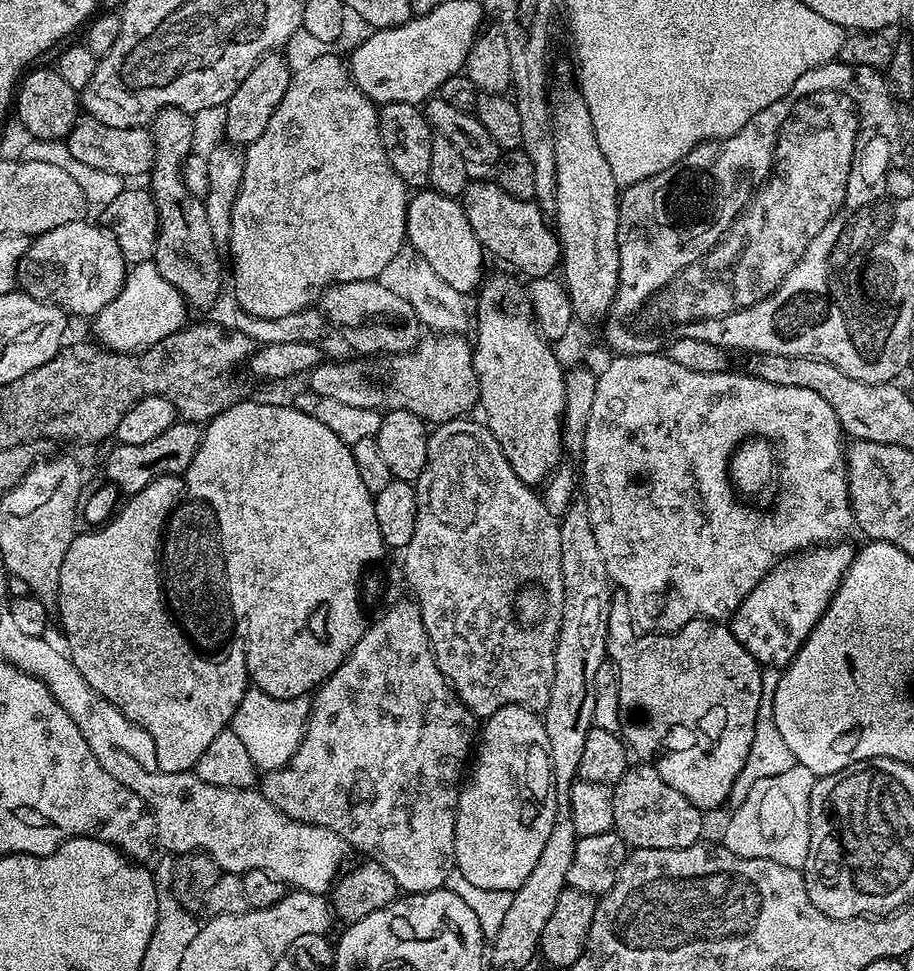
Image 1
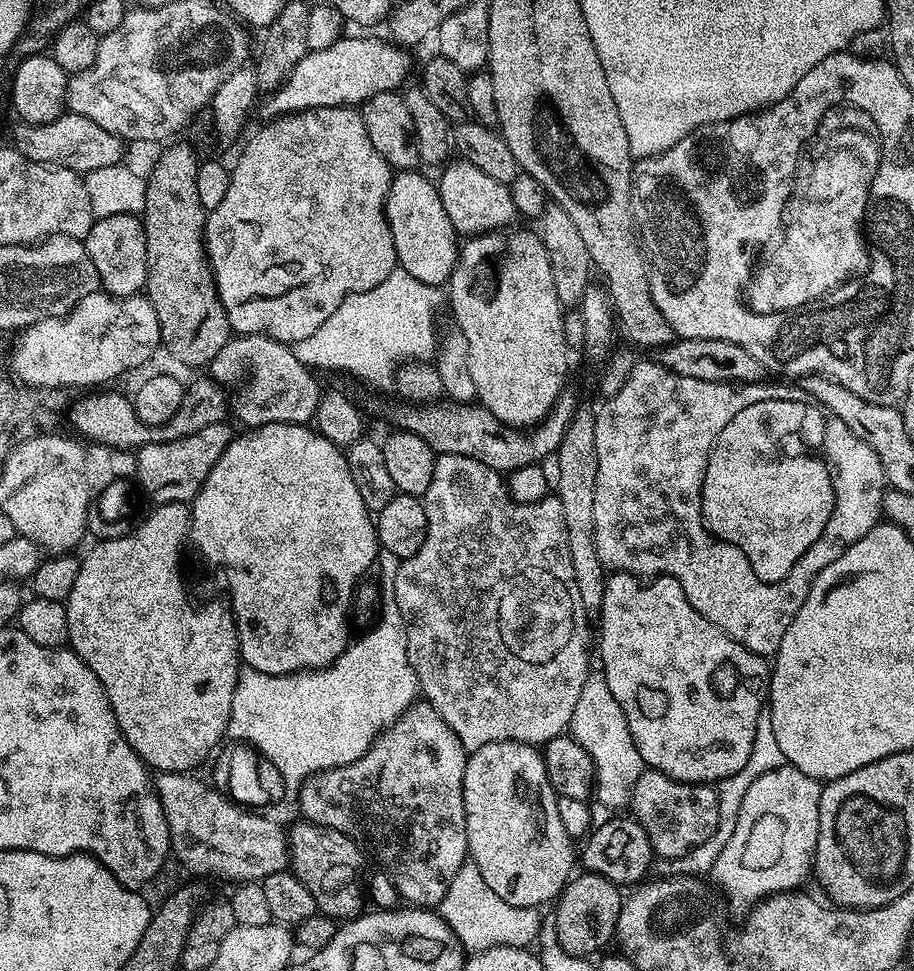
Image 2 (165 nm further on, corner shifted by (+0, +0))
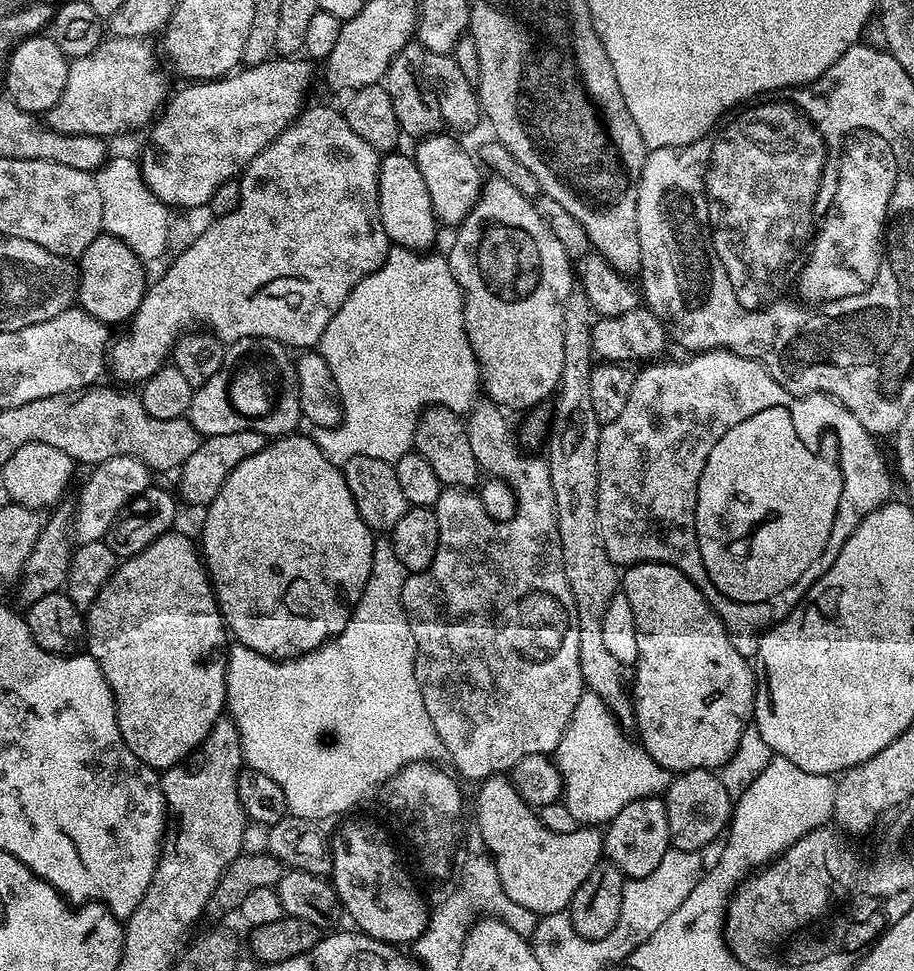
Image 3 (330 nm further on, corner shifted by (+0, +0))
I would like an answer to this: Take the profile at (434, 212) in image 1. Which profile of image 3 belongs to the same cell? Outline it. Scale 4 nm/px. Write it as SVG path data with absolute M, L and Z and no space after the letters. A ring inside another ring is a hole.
M393 150L380 161L380 217L389 241L398 248L410 248L415 252L424 252L436 240L438 221L434 206L430 200L430 190L422 178L422 170L418 170L415 159L411 155L403 156L400 150Z

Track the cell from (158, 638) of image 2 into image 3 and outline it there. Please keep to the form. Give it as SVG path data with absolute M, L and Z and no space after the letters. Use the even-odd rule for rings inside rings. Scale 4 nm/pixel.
M177 530L162 533L156 540L150 542L140 553L121 559L116 565L116 573L108 579L108 585L102 589L91 606L86 609L86 648L87 655L98 662L106 682L116 699L116 717L118 730L122 730L122 738L130 750L144 763L157 770L167 770L188 759L203 742L216 724L225 715L228 695L226 694L226 670L228 669L228 654L230 633L225 625L220 605L216 602L216 593L208 575L207 567L202 559L199 547L192 545L188 536L183 536Z

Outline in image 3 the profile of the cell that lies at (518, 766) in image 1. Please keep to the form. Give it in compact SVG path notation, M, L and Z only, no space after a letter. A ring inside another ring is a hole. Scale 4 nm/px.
M507 775L490 776L479 788L476 796L478 840L488 847L498 878L502 878L502 890L537 918L565 911L575 892L601 863L604 856L601 829L578 826L570 834L550 830L541 822L537 809L518 794Z

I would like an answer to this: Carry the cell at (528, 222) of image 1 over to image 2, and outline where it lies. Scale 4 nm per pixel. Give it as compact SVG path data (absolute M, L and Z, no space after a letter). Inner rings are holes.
M453 159L440 174L438 187L442 206L446 206L446 214L450 214L450 222L461 237L467 238L480 236L483 232L495 232L509 227L515 221L512 219L517 219L518 213L512 201L511 187L502 182L494 182L490 174L482 174L482 170L478 170L478 166L474 166L468 160Z

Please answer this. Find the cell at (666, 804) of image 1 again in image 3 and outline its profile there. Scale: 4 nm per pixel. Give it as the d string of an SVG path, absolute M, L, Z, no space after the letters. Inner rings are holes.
M706 768L673 775L667 781L662 799L670 822L671 847L678 850L705 848L729 827L732 819L734 802L730 794L726 794L726 786L722 786L715 771Z

